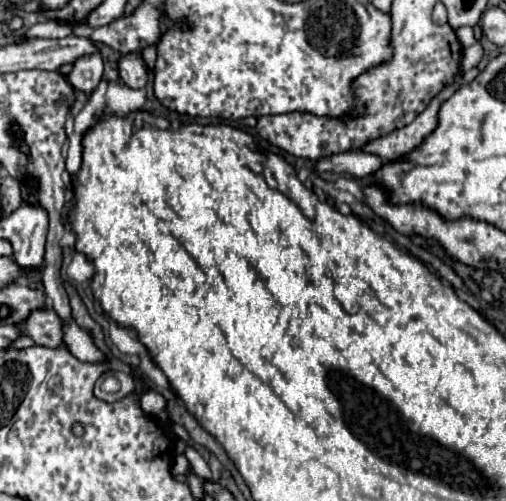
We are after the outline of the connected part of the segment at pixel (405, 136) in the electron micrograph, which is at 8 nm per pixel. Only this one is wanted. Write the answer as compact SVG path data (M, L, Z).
M458 81L454 85L448 85L438 97L432 99L432 103L426 107L426 111L422 111L410 125L396 129L384 137L378 137L376 141L368 141L368 145L364 145L362 151L380 155L380 159L384 159L384 161L394 161L394 159L404 157L404 153L418 147L422 143L422 139L434 131L440 103L446 101L458 87L460 87Z

